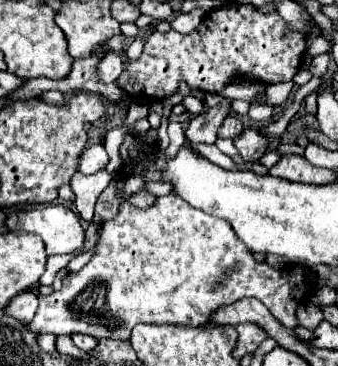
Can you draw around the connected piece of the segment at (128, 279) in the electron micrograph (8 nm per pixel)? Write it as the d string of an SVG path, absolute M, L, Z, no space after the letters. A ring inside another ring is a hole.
M171 191L169 195L159 197L157 203L145 211L133 207L131 203L123 203L115 219L101 225L91 261L81 271L65 277L59 291L39 295L39 309L27 327L35 333L83 333L95 339L109 337L127 341L131 329L139 323L205 327L211 323L211 315L219 307L231 305L243 297L259 299L281 325L295 329L299 325L295 311L299 303L307 299L307 267L289 265L287 269L275 269L267 263L257 263L249 247L235 235L227 221L205 215Z

